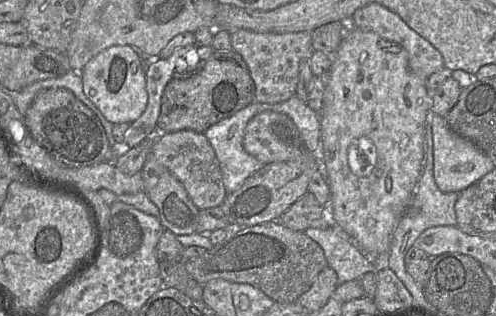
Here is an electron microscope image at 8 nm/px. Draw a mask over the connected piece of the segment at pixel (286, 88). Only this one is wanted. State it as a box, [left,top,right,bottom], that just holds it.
[228,30,315,103]

